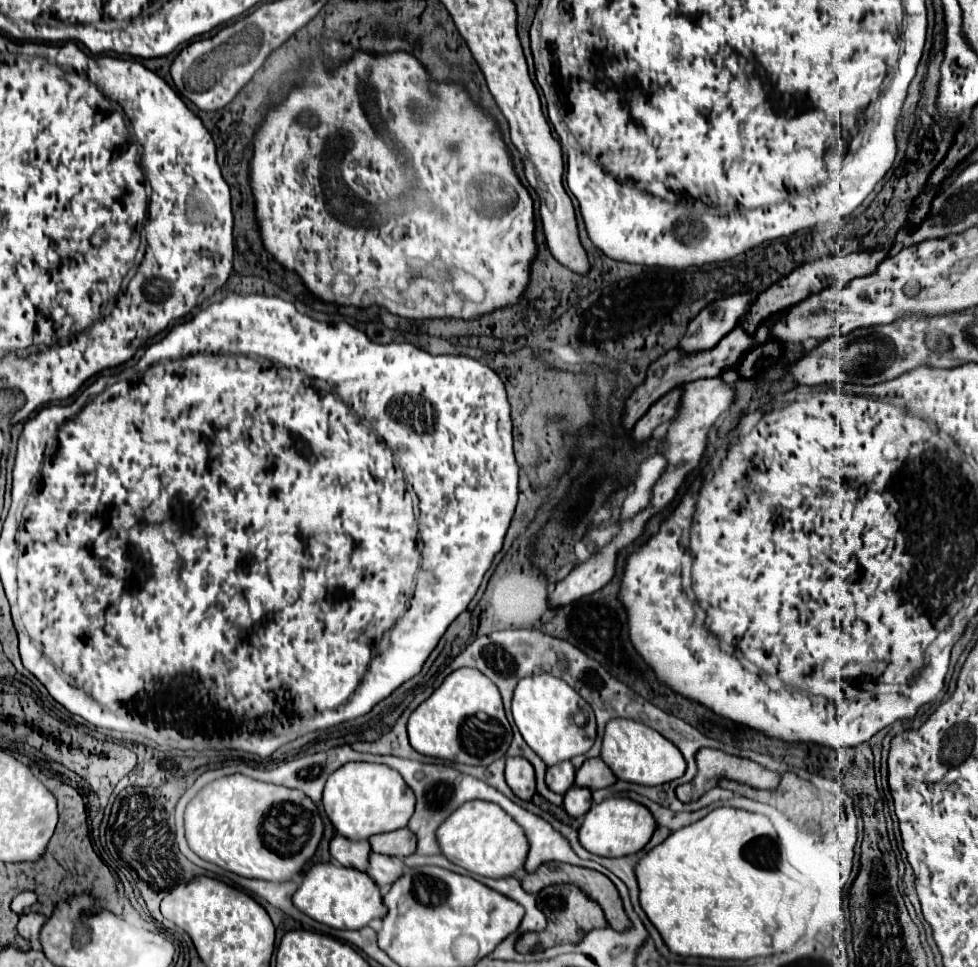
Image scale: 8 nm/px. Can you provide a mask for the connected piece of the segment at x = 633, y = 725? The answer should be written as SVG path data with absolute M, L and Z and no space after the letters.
M625 718L607 722L601 758L619 780L635 782L643 786L661 786L665 782L677 780L685 774L687 768L685 758L679 754L675 744L663 738L657 730L651 730L645 724L639 724L635 720L625 720Z

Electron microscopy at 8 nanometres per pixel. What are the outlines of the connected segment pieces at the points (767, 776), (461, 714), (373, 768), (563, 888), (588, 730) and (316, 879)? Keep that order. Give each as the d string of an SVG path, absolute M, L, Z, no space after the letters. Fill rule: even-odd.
M713 748L699 750L699 754L697 754L697 768L699 768L697 776L689 784L681 786L681 790L679 790L679 798L683 802L695 802L695 800L699 800L705 792L709 792L711 788L715 788L721 778L729 778L729 780L743 782L743 784L753 786L753 788L763 788L763 790L775 790L775 786L779 786L779 778L781 778L779 774L775 774L775 772L759 766L753 760L731 756L731 754L725 754L721 750L713 750Z
M475 668L451 672L409 716L407 730L409 742L419 754L469 766L489 766L497 758L503 758L513 740L497 686Z
M349 762L329 776L323 792L323 806L341 836L349 840L367 840L375 834L405 828L415 810L415 794L399 772L385 764Z
M559 884L559 886L549 886L547 890L541 890L539 898L537 898L537 904L549 920L549 926L545 928L545 932L539 934L539 942L541 942L543 948L551 948L551 946L557 946L557 944L567 944L567 942L569 944L581 942L583 934L587 934L595 928L607 926L603 910L591 898L587 898L579 888L575 888L571 884Z
M539 674L519 680L513 696L513 720L529 744L529 748L547 764L559 764L565 760L571 760L573 756L587 754L587 750L593 746L597 736L595 716L591 706L561 678L555 678L551 674ZM583 712L587 716L587 724L579 726L575 724L575 714Z
M314 864L305 872L305 880L293 896L295 906L313 920L337 930L359 930L373 918L385 918L387 908L375 882L359 870L339 864Z

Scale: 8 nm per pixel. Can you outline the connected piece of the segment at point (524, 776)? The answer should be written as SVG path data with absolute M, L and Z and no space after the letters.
M507 758L505 778L513 794L521 800L531 800L535 794L535 774L533 766L525 758Z

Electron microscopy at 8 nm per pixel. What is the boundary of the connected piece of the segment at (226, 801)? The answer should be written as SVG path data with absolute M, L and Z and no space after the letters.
M243 774L207 784L185 810L185 836L191 850L207 862L245 878L287 882L313 858L323 824L307 794L253 780Z

